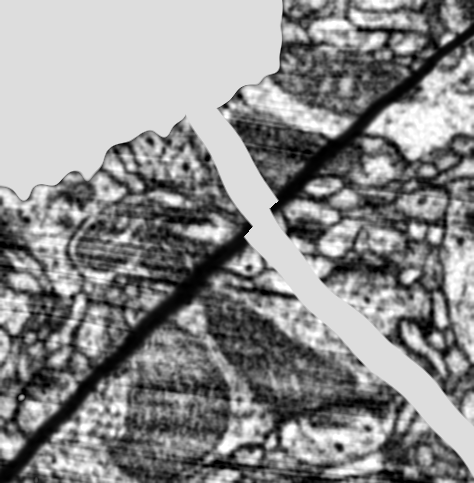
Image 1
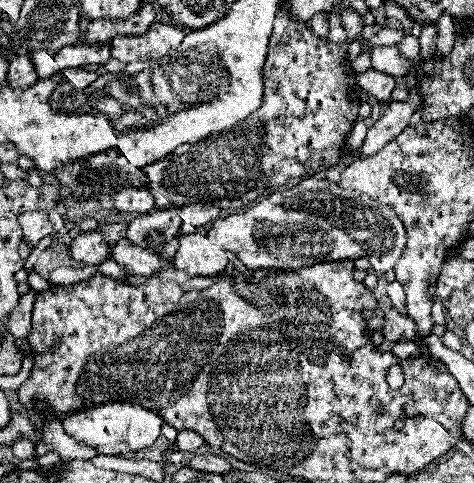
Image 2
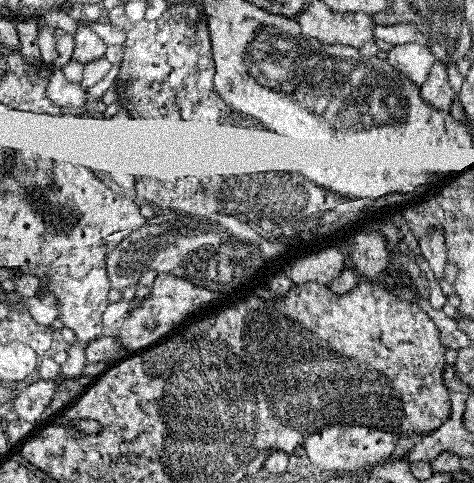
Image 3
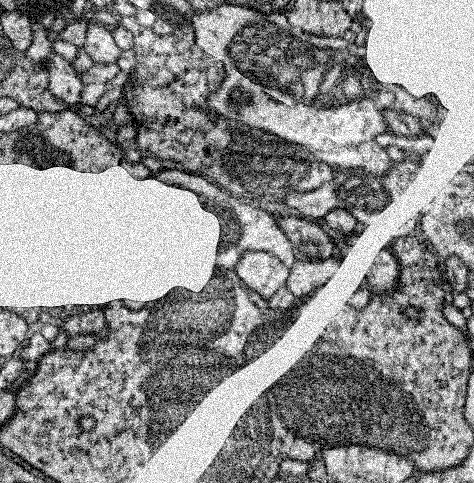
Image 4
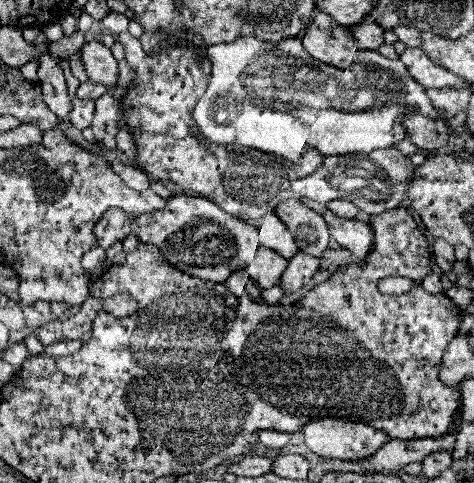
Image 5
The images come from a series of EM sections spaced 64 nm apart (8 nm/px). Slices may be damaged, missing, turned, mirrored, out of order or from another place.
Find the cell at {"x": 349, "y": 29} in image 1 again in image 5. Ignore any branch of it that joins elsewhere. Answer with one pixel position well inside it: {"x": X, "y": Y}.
{"x": 328, "y": 42}

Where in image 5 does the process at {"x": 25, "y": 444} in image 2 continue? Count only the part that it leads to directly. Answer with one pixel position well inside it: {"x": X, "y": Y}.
{"x": 439, "y": 462}

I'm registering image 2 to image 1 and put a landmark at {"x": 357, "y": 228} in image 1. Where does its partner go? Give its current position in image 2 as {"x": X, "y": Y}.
{"x": 104, "y": 243}

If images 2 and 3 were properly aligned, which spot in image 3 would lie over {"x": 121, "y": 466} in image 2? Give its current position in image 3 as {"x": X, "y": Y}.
{"x": 347, "y": 482}

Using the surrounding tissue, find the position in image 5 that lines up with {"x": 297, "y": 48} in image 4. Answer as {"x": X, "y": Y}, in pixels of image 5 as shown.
{"x": 311, "y": 73}

